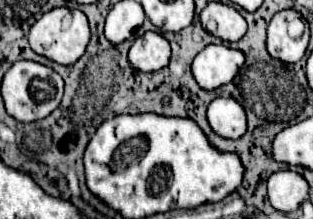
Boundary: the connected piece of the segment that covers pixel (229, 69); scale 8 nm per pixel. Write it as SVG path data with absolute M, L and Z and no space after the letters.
M224 44L206 46L192 62L192 74L202 90L216 90L238 74L244 64L244 54L240 50L228 48Z

